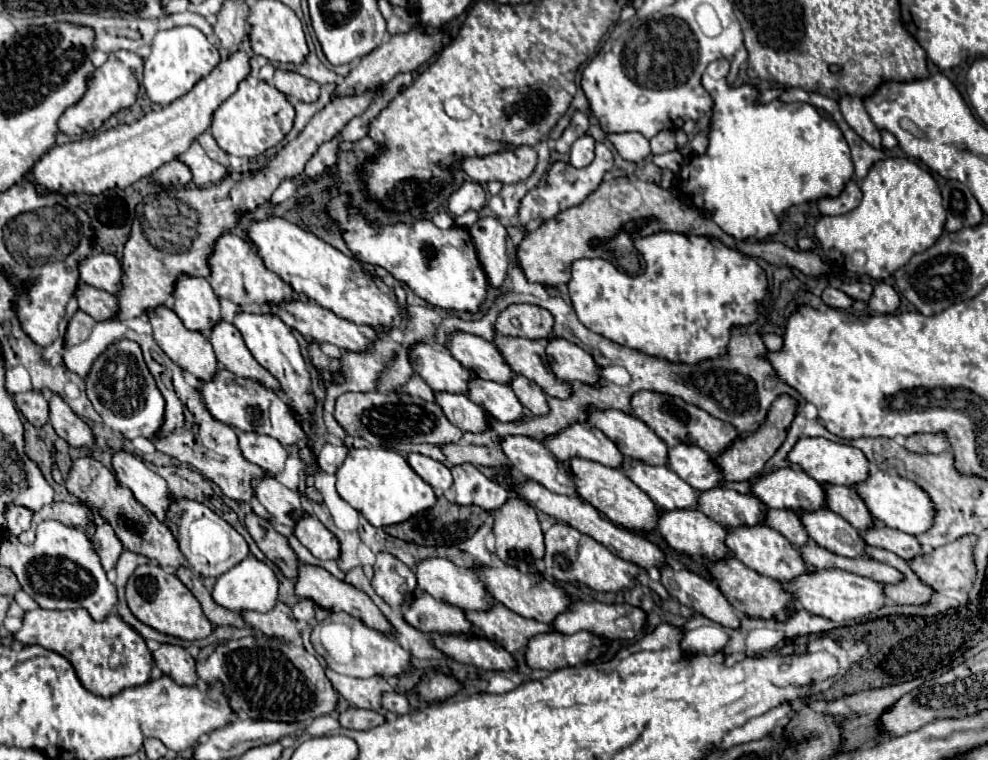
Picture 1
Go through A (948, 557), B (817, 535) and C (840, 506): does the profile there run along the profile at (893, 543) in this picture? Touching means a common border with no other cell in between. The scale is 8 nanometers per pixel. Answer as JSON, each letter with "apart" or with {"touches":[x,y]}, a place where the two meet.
{"A":{"touches":[915,555]},"B":{"touches":[861,538]},"C":{"touches":[868,527]}}

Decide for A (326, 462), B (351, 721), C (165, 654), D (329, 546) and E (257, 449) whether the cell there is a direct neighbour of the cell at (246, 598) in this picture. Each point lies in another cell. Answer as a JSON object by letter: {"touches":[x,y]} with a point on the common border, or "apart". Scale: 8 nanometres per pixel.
{"A":"apart","B":"apart","C":"apart","D":"apart","E":"apart"}

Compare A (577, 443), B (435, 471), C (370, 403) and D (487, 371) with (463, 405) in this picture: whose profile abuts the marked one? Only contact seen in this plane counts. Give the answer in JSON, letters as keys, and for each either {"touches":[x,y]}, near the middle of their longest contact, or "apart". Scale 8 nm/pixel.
{"A":"apart","B":"apart","C":{"touches":[446,417]},"D":"apart"}

